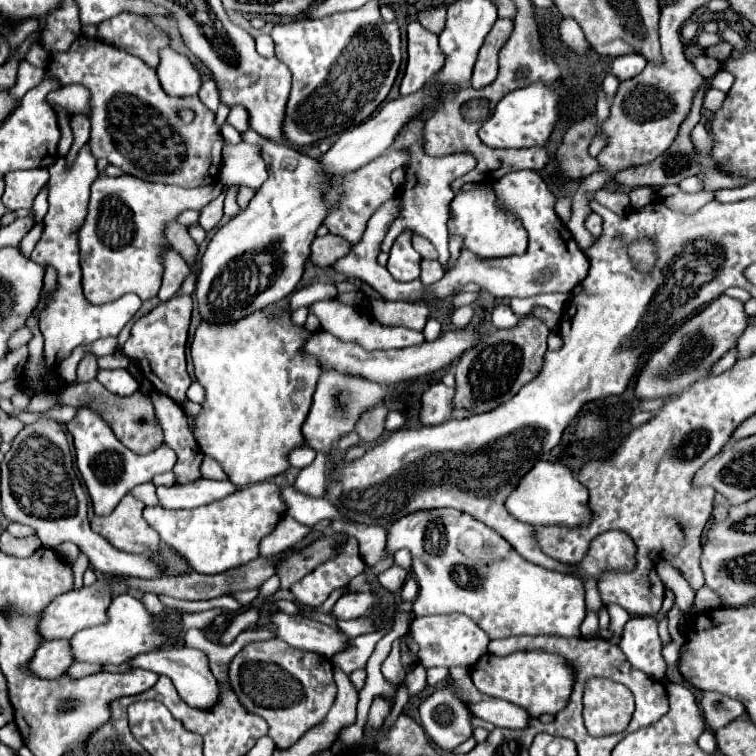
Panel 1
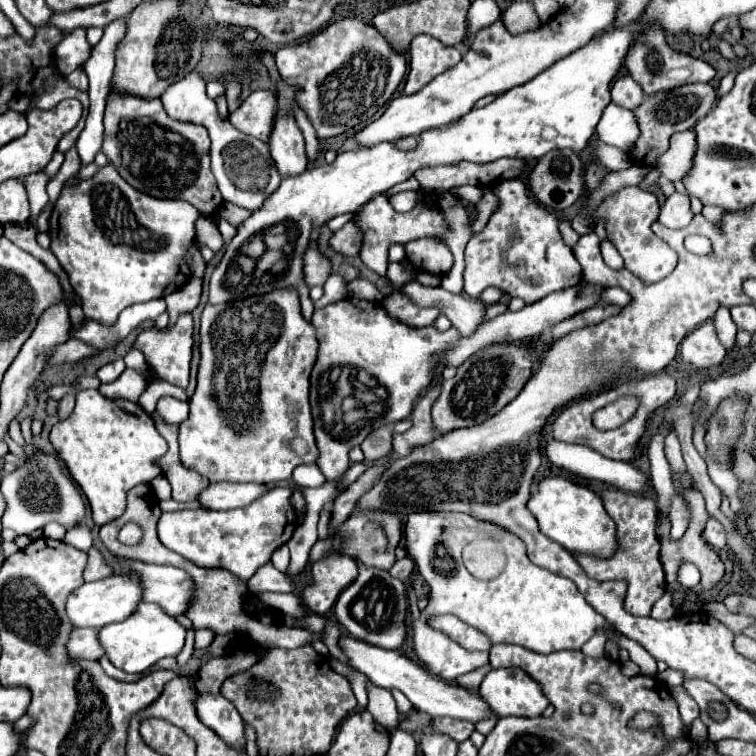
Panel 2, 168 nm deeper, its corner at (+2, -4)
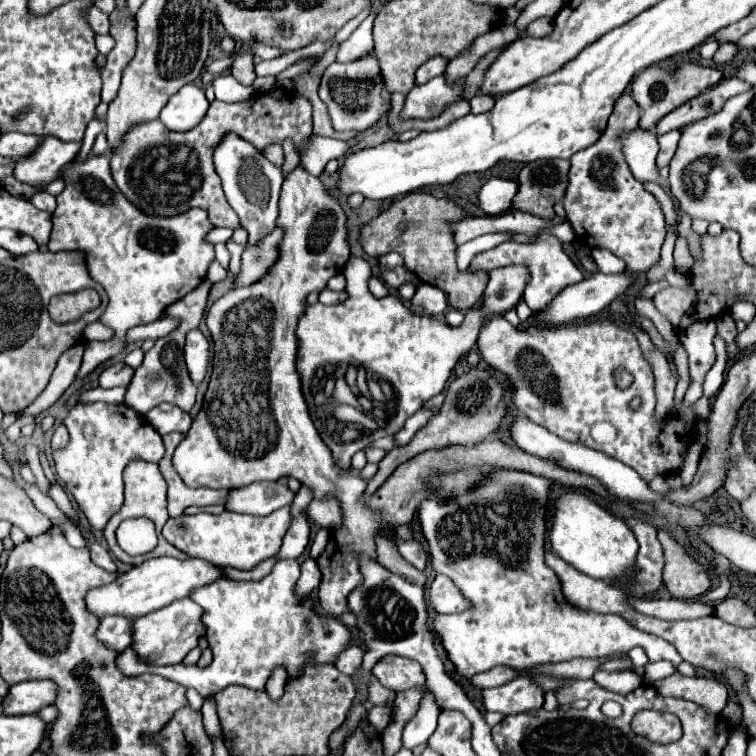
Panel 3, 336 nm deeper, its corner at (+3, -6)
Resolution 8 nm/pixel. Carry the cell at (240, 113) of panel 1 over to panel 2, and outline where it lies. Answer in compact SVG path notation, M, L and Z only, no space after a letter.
M255 90L243 100L235 114L229 114L229 122L235 124L243 134L251 134L263 142L269 142L273 120L277 116L277 94L275 90Z

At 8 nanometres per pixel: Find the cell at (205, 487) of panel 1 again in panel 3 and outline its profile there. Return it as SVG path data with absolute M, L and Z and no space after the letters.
M254 482L228 492L224 502L226 510L240 514L266 516L286 504L290 504L294 494L282 482Z

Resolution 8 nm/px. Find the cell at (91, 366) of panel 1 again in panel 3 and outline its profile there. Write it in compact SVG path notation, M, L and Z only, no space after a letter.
M60 424L60 426L54 430L54 436L52 436L52 448L54 448L54 450L56 450L56 448L62 448L62 446L66 446L66 442L68 442L68 430L66 430L64 424Z

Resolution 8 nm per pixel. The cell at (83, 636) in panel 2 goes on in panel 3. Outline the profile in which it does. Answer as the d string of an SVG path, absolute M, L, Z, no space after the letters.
M104 616L96 630L96 640L108 646L110 650L122 652L132 642L130 630L132 630L132 620L122 618L122 616Z

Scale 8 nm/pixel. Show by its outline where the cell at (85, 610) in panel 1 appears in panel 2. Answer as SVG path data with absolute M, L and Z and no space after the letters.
M137 574L125 576L109 576L105 580L87 582L77 588L67 600L67 614L73 620L75 628L103 628L113 622L121 622L137 612L137 606L143 600L143 586Z

